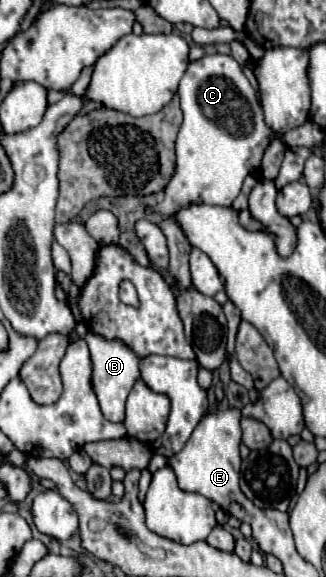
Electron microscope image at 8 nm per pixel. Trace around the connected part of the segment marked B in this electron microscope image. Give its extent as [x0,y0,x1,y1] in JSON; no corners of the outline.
[84,330,140,422]

